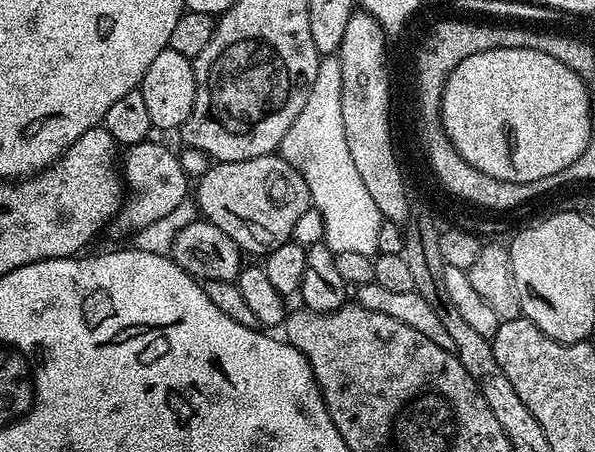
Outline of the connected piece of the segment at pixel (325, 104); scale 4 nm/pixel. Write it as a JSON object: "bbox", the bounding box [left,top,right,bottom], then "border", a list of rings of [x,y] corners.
{"bbox":[279,56,383,255],"border":[[[325,56],[318,61],[315,84],[309,89],[303,112],[299,112],[299,116],[295,116],[295,124],[287,128],[279,154],[303,176],[311,206],[322,214],[323,242],[334,255],[341,252],[376,255],[383,219],[351,160],[347,136],[343,136],[343,80],[341,64],[336,57]]]}

